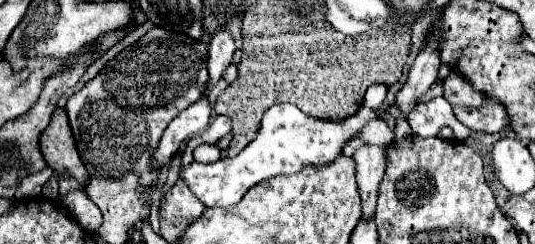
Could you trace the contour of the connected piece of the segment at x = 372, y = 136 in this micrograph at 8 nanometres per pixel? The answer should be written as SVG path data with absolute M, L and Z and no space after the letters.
M371 120L369 126L365 126L365 132L361 132L359 140L367 144L377 144L377 146L387 146L395 140L395 126L389 126L387 122Z

